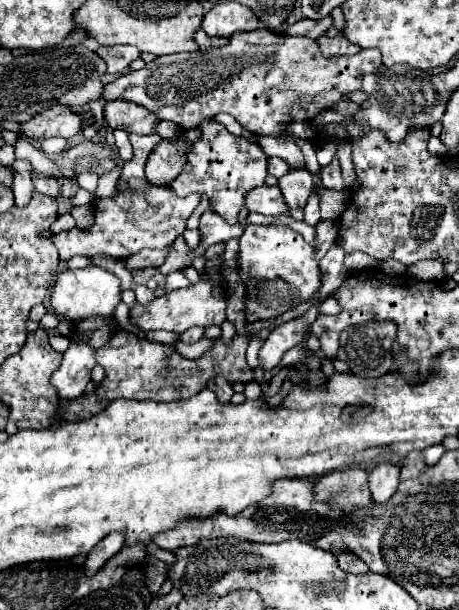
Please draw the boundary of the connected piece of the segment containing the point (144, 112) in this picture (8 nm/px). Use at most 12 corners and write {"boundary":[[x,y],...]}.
{"boundary":[[108,101],[110,129],[152,135],[160,121],[128,101]]}

